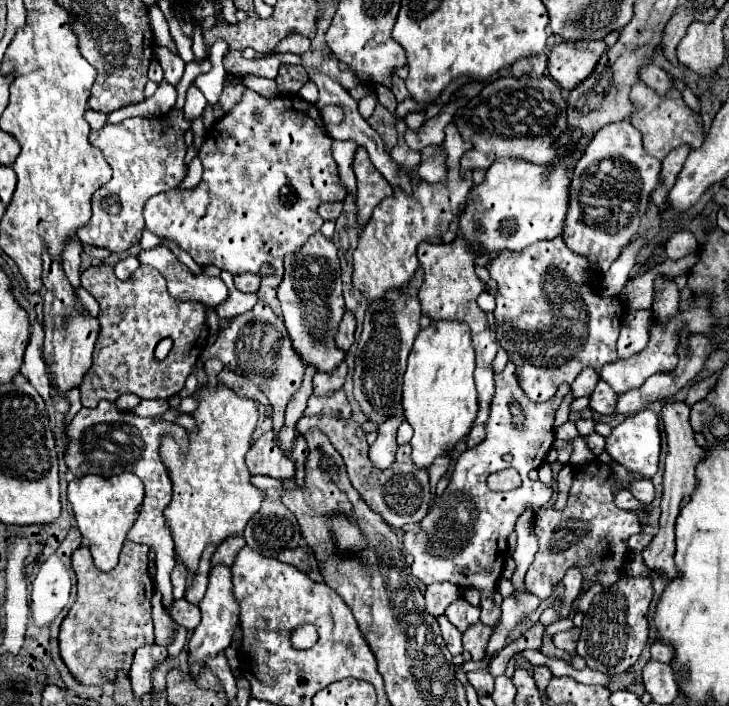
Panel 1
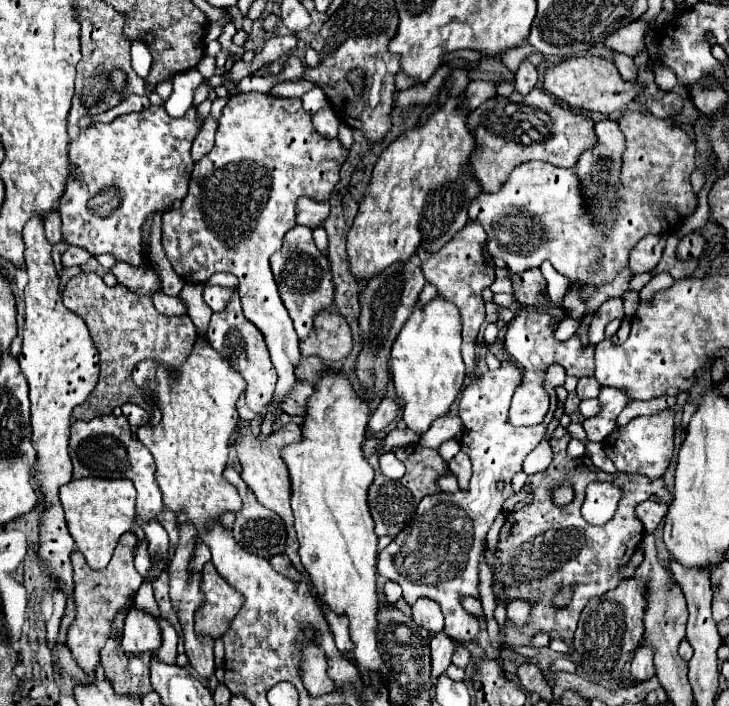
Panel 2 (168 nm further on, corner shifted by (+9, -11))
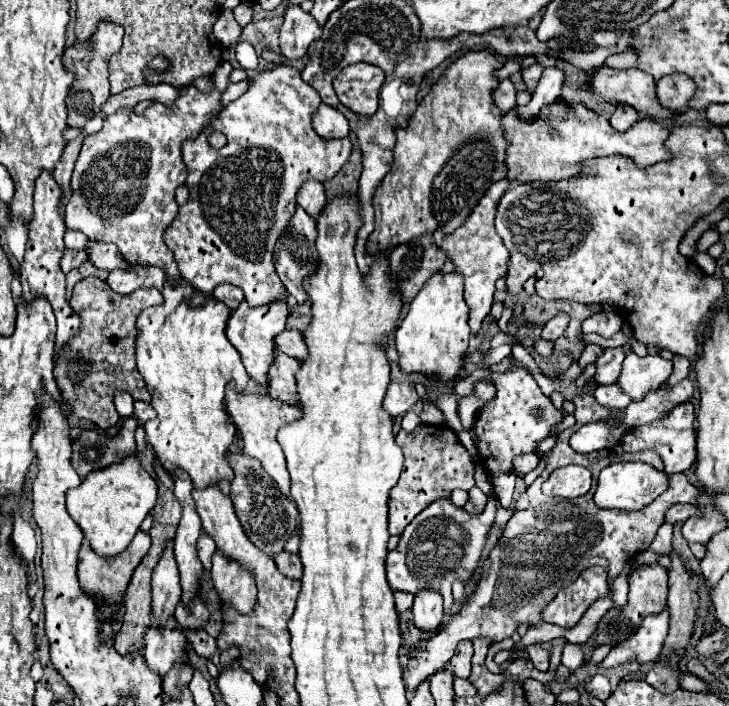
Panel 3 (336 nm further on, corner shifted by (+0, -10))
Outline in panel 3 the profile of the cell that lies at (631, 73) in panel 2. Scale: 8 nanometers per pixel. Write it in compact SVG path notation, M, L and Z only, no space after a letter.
M596 30L596 34L592 34L592 42L596 46L616 46L616 40L618 40L618 34L612 32L612 30Z

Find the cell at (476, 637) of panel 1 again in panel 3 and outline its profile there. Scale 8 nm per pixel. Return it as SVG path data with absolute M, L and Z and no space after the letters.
M464 640L464 642L460 642L460 646L456 646L456 652L454 652L452 660L450 660L450 668L452 668L454 676L468 678L470 660L472 660L472 642Z

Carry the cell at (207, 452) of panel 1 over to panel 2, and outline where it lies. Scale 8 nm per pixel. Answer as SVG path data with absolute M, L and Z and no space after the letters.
M203 337L197 339L189 359L179 367L179 381L173 381L169 371L153 361L141 361L133 371L133 381L155 391L155 401L163 413L157 427L137 429L139 441L155 459L155 481L163 493L163 503L175 515L177 525L195 525L199 539L201 533L209 531L209 523L219 521L227 511L239 513L241 509L241 497L223 477L223 471L229 441L239 423L237 399L245 393L245 381Z

